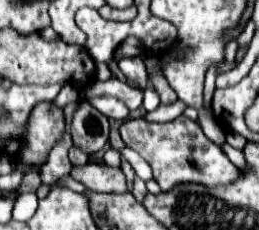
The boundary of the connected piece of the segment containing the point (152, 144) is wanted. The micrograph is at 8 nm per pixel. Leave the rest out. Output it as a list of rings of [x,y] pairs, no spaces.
[[[184,115],[176,117],[170,123],[148,123],[142,117],[126,119],[120,125],[120,135],[126,147],[140,153],[140,157],[152,167],[154,179],[162,191],[170,191],[180,183],[200,183],[206,187],[234,183],[240,171],[230,163],[218,145],[214,145],[198,129],[196,121],[186,119]]]

